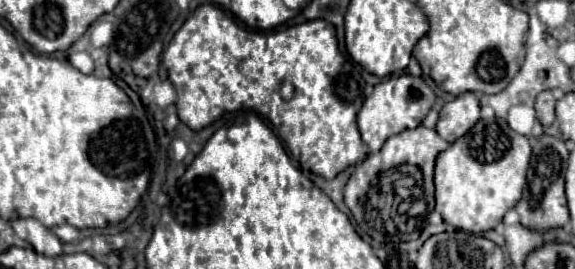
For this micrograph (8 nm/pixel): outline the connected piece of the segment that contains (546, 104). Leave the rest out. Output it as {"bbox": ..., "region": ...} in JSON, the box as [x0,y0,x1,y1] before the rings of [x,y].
{"bbox":[536,90,556,128],"region":[[[550,90],[542,92],[538,98],[536,98],[536,116],[540,120],[540,124],[544,128],[548,128],[552,122],[554,122],[554,104],[556,104],[556,98]]]}

